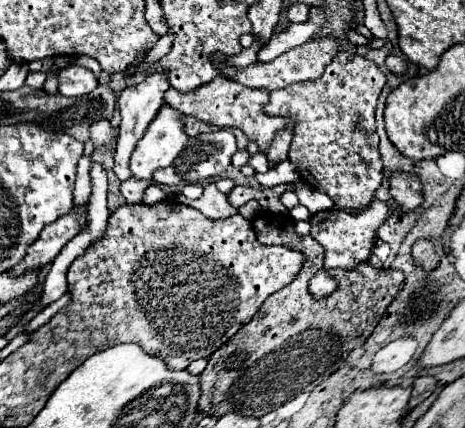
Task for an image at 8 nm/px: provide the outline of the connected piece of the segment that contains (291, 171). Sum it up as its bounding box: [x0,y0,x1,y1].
[254,161,300,187]

